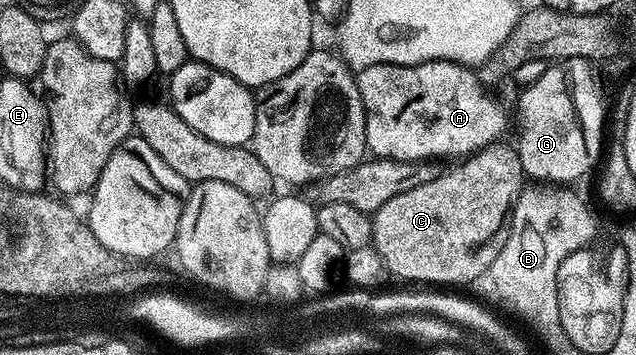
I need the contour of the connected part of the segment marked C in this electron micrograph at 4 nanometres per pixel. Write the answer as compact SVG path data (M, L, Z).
M499 142L490 145L488 148L482 148L481 151L475 152L473 156L467 156L455 168L450 168L447 172L439 171L432 178L432 182L424 182L424 186L416 186L412 190L407 190L404 194L396 194L396 198L391 198L389 202L384 202L384 206L380 206L380 210L372 213L370 222L372 247L378 251L378 254L387 273L391 277L399 276L402 280L423 280L421 282L426 286L454 286L450 284L470 284L481 281L485 276L486 271L492 266L492 262L496 258L496 254L500 254L500 250L506 241L506 232L508 221L512 215L512 209L519 196L524 191L524 173L522 170L522 163L518 157L517 147L506 145L506 142Z

